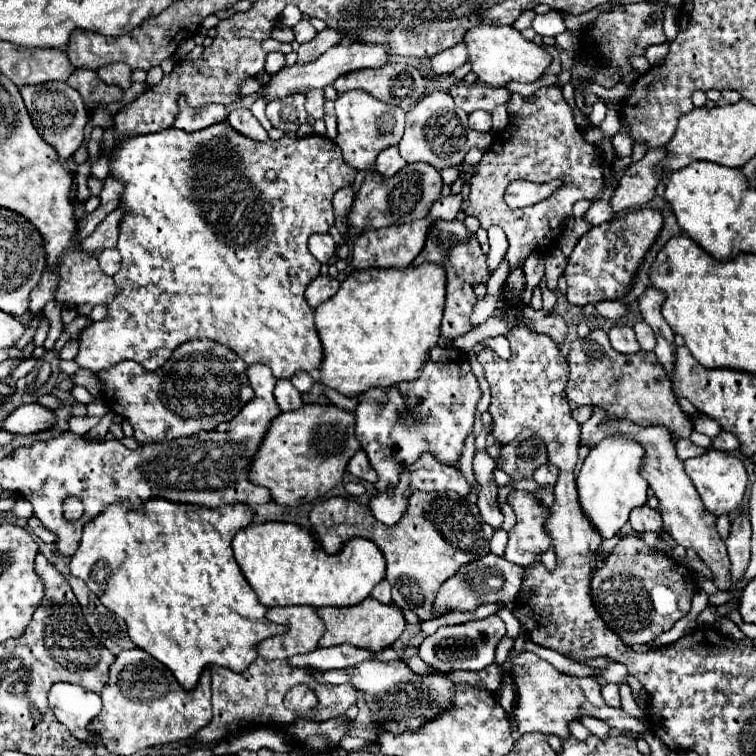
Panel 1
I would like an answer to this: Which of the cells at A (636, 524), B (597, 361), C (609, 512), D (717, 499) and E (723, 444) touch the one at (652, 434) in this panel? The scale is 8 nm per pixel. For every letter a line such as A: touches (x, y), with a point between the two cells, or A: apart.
A: touches (661, 518)
B: touches (662, 427)
C: touches (643, 458)
D: touches (698, 492)
E: apart

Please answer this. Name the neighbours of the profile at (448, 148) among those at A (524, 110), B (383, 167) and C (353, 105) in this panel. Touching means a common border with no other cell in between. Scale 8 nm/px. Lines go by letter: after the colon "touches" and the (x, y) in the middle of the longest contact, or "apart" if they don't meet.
A: touches (491, 144)
B: touches (401, 155)
C: touches (403, 127)

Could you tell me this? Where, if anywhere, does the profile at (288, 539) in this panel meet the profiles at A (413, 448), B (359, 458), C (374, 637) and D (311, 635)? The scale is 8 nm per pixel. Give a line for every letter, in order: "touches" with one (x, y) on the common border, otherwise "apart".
A: apart
B: apart
C: touches (343, 606)
D: touches (293, 604)

